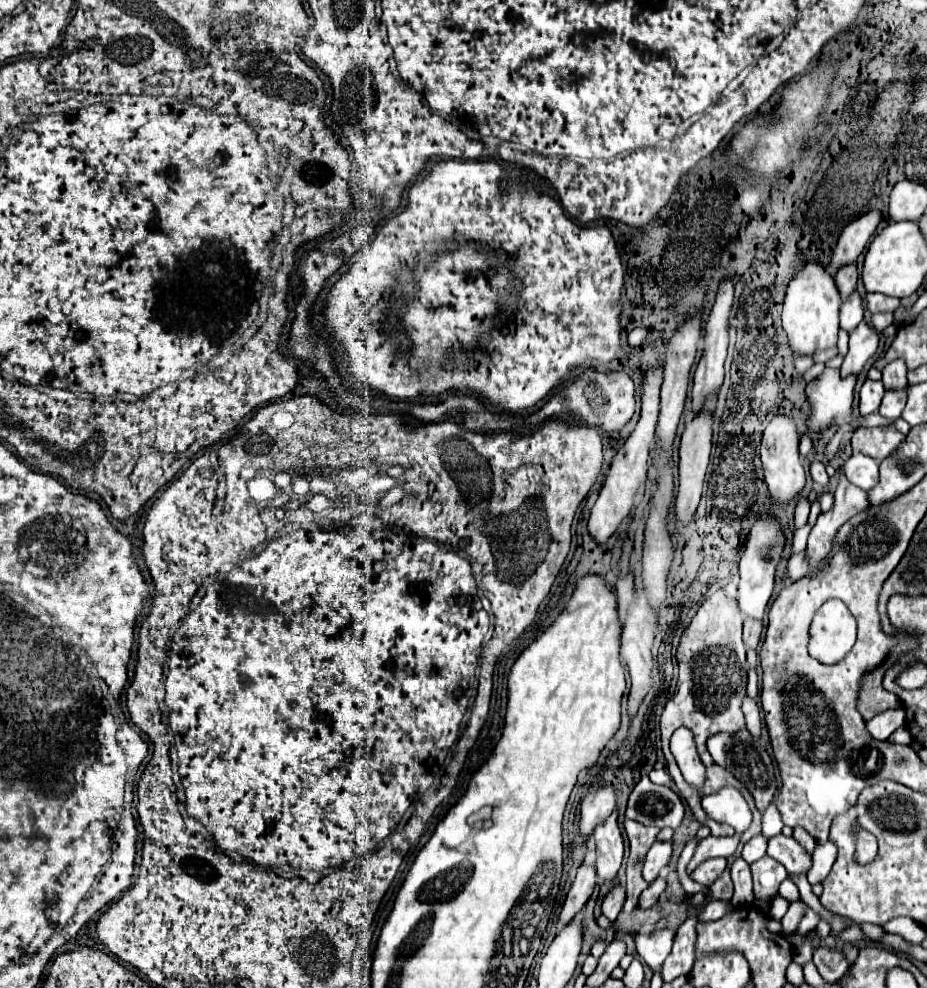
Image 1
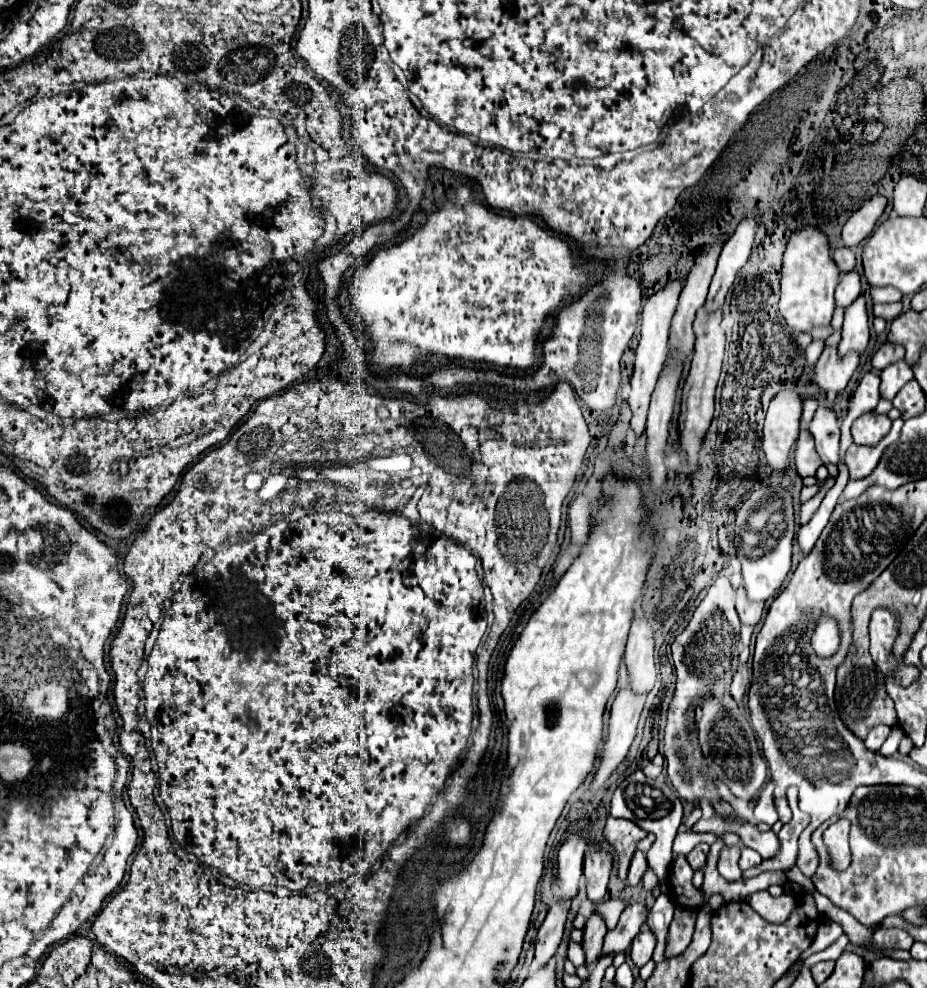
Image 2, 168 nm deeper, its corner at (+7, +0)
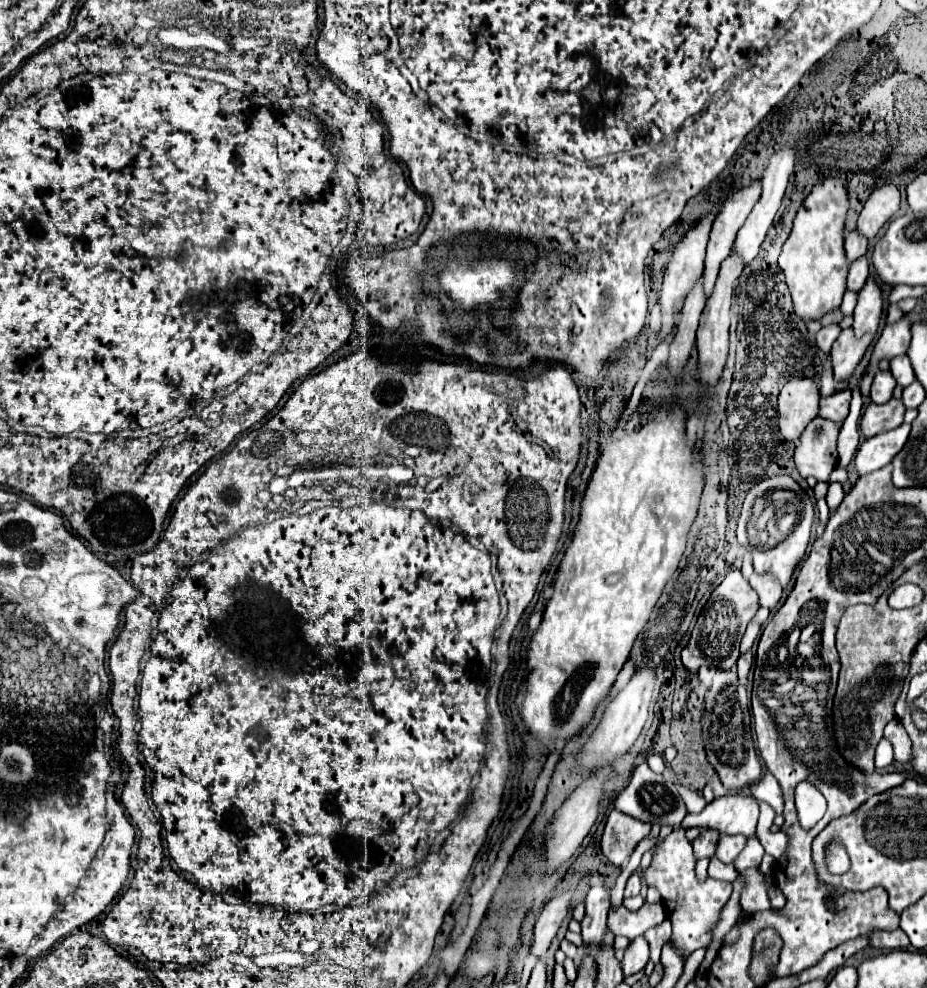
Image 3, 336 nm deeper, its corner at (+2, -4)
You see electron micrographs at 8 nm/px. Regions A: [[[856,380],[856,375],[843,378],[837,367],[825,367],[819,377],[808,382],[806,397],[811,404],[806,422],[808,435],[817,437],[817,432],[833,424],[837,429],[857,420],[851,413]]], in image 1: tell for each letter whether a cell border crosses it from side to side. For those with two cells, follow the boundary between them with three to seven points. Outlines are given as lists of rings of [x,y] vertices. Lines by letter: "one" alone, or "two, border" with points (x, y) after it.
A: one

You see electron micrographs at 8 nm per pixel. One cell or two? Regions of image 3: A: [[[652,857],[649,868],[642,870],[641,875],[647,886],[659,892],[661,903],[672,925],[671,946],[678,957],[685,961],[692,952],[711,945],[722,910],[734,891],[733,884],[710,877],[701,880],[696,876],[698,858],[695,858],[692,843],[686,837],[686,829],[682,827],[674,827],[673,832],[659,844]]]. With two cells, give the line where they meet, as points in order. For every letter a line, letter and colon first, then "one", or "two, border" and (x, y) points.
A: one

